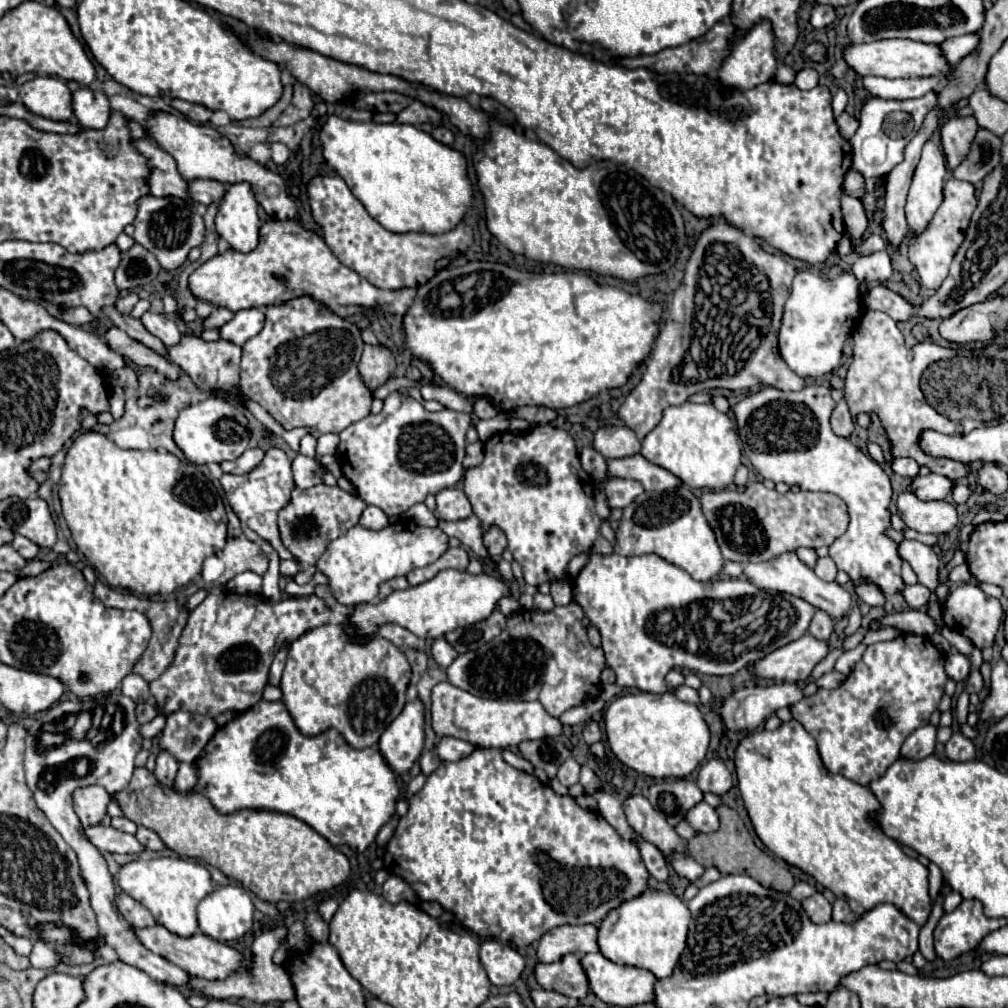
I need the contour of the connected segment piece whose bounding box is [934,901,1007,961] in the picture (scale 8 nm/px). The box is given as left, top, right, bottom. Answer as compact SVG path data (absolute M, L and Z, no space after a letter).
M962 901L952 913L944 913L940 917L934 929L934 951L938 957L950 961L958 955L974 951L982 937L1006 923L1005 918L982 915L980 901Z

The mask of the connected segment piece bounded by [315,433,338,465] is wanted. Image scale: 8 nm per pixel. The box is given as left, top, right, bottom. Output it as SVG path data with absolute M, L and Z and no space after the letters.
M326 433L326 435L320 435L320 437L318 437L315 454L315 460L318 465L322 465L322 463L320 463L320 457L322 457L322 455L336 451L336 443L338 443L338 435Z

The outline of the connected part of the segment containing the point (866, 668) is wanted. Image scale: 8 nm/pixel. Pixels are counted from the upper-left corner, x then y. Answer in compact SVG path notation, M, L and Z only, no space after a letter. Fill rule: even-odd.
M902 633L896 639L880 641L866 647L860 663L846 677L846 681L840 683L840 687L818 689L816 695L798 701L790 709L794 719L798 719L802 727L816 739L818 753L830 773L844 775L858 785L868 785L880 779L892 765L892 761L900 757L900 747L904 739L914 729L928 723L930 715L940 705L946 679L948 677L944 673L944 655L932 645L932 641L922 635Z

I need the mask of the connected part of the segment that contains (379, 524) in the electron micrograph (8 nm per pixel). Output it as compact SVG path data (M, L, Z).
M366 507L364 513L360 515L360 527L364 529L372 529L372 531L378 531L378 529L384 529L388 527L388 517L384 515L382 509L376 509L376 507Z

